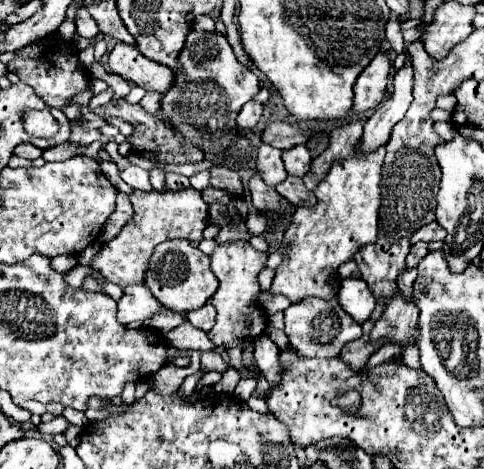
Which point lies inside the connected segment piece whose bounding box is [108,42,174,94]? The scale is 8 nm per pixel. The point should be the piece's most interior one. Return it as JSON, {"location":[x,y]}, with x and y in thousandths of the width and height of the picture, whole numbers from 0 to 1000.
{"location":[258,128]}

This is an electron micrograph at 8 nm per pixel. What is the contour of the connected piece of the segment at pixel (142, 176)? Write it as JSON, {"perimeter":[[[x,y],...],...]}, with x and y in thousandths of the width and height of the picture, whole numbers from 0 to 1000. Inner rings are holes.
{"perimeter":[[[264,354],[248,367],[252,384],[281,401],[281,405],[298,405],[298,409],[310,409],[314,405],[314,392],[310,392],[310,375],[306,375],[306,362],[289,358],[289,354]]]}

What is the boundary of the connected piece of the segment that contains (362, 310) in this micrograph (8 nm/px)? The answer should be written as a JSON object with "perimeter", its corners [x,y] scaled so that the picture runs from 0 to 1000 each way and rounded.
{"perimeter":[[[715,593],[702,601],[702,618],[698,618],[698,640],[702,652],[736,682],[752,687],[764,678],[773,652],[777,652],[777,635],[764,618],[764,610],[748,597],[748,593]]]}

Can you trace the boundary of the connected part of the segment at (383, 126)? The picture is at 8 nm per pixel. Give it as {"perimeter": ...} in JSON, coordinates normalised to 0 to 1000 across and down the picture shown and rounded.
{"perimeter":[[[851,124],[814,158],[814,188],[793,217],[769,239],[760,260],[752,264],[748,286],[748,316],[777,316],[781,307],[798,307],[814,264],[839,243],[847,213],[851,213],[851,183],[855,183],[855,145]]]}

